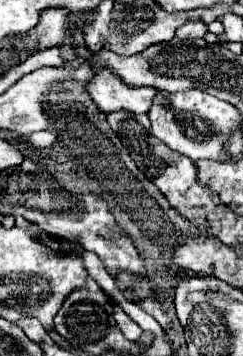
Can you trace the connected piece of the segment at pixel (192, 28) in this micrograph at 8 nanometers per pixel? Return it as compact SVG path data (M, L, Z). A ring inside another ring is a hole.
M188 21L176 31L176 36L184 41L189 38L204 38L207 32L207 25L203 21Z

